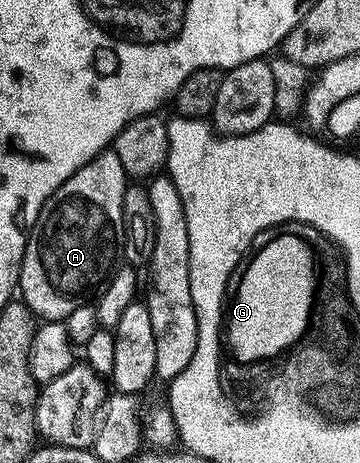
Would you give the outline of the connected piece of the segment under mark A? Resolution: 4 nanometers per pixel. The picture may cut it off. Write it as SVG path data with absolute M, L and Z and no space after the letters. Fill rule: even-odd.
M105 151L99 153L94 159L90 159L83 165L74 175L70 175L70 179L66 179L66 183L62 183L62 187L58 187L51 195L50 199L44 202L42 211L40 212L40 220L32 226L28 233L28 246L24 252L24 258L20 264L20 283L18 286L19 296L25 305L32 310L37 318L43 319L45 322L63 322L69 317L80 305L89 304L104 289L113 277L113 273L118 268L119 257L126 249L126 216L124 214L124 193L130 186L130 178L125 173L122 162L118 159L118 155L113 151Z

